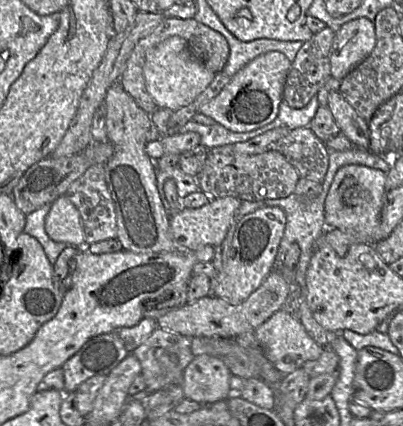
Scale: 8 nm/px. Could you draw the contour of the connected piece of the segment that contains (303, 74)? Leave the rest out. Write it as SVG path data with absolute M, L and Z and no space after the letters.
M325 27L305 41L291 62L283 100L293 108L302 108L317 94L331 76L330 54L335 32Z

